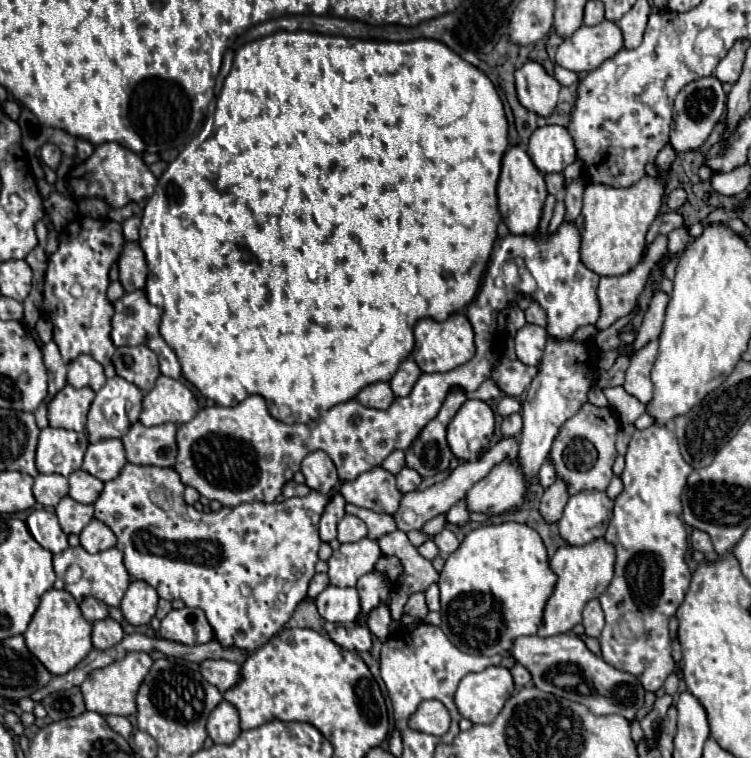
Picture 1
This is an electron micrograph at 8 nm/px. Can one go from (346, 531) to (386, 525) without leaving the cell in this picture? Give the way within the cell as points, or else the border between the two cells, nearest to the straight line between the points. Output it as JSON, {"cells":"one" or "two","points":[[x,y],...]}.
{"cells":"two","points":[[346,513],[353,516],[357,516],[357,518],[360,518],[361,520],[363,520],[363,522],[365,522],[368,530],[367,537]]}

